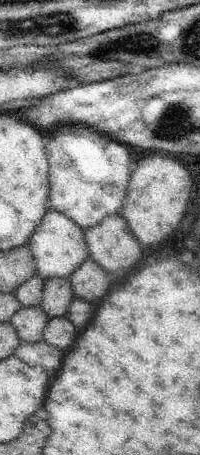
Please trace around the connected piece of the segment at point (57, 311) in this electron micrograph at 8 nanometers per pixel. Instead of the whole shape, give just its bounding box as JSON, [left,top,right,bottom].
[41,278,75,320]

